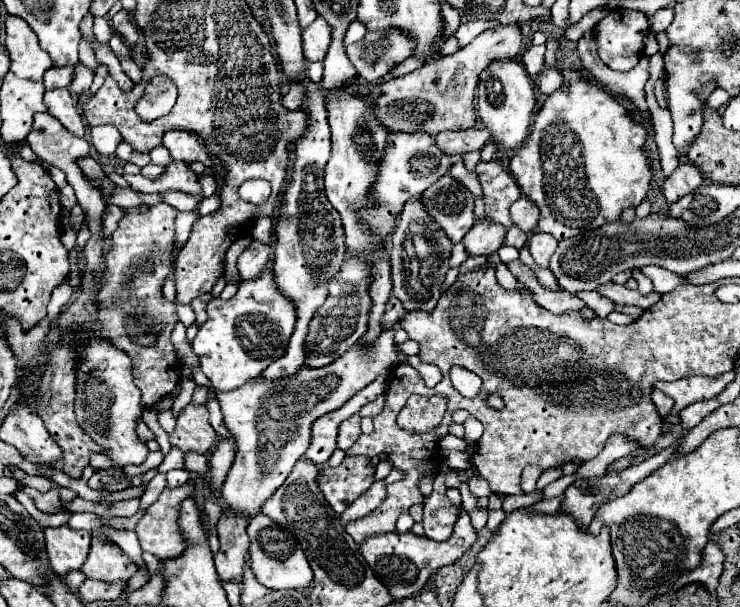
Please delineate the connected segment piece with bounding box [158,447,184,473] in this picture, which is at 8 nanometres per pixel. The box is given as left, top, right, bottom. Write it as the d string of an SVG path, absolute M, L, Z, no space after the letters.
M172 447L168 455L164 455L164 461L160 463L158 471L170 471L170 469L182 469L182 457L184 453L178 449L178 447Z

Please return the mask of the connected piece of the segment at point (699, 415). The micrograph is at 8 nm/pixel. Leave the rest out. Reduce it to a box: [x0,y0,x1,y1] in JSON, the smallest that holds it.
[680,399,720,429]

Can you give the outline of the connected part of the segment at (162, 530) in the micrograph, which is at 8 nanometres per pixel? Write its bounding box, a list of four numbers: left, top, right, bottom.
[136,485,194,559]

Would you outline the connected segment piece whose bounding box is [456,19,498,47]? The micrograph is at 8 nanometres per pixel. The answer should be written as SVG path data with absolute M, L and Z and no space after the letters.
M482 19L480 21L466 21L466 23L462 23L458 27L458 31L456 31L460 47L464 47L472 39L476 39L480 33L484 33L486 27L494 27L494 25L498 25L498 23L496 21L482 21Z

